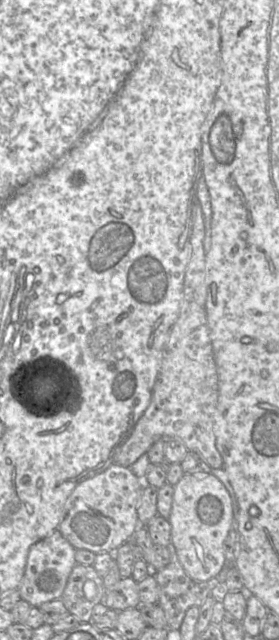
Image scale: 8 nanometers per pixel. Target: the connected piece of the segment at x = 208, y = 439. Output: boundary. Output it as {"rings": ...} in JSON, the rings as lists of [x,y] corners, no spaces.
{"rings":[[[197,192],[192,219],[191,253],[183,280],[184,300],[165,346],[150,403],[115,454],[115,464],[130,467],[155,441],[178,438],[188,450],[200,453],[210,467],[224,467],[214,434],[218,372],[207,320],[207,251],[204,245],[204,217],[197,203]]]}

